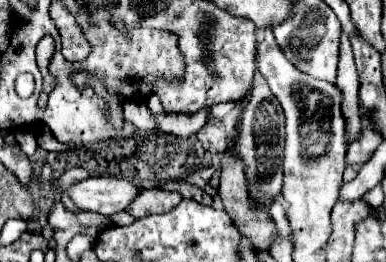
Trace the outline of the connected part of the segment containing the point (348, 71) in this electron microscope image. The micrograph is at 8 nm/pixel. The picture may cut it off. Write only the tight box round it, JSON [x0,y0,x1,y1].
[336,32,360,142]

